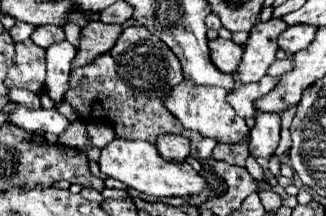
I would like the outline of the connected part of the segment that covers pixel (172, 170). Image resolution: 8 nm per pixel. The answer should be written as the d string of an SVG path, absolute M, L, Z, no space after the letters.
M123 139L111 141L105 149L101 149L99 167L107 177L123 181L127 187L155 196L157 199L191 197L211 189L207 185L207 179L201 173L197 173L189 163L165 161L161 153L157 153L157 147L149 141L123 141Z

